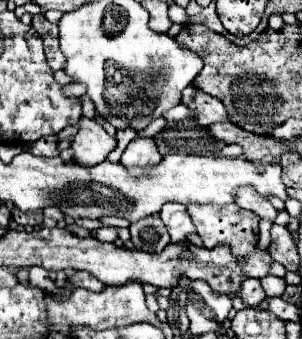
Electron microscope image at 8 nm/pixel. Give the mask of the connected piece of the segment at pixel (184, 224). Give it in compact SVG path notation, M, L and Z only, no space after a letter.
M165 203L161 209L161 219L169 229L171 241L185 241L187 235L195 233L195 227L191 223L191 217L185 209L185 205L179 203Z

